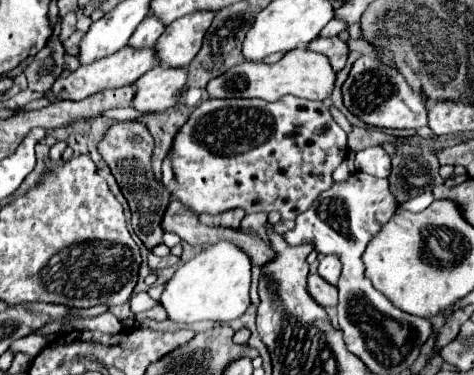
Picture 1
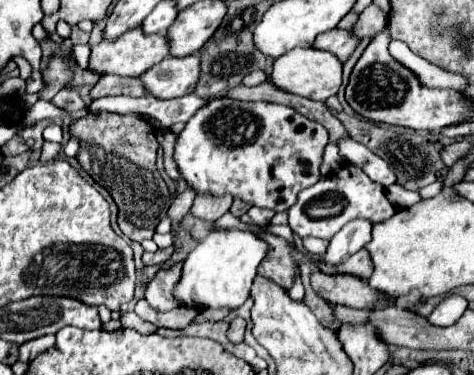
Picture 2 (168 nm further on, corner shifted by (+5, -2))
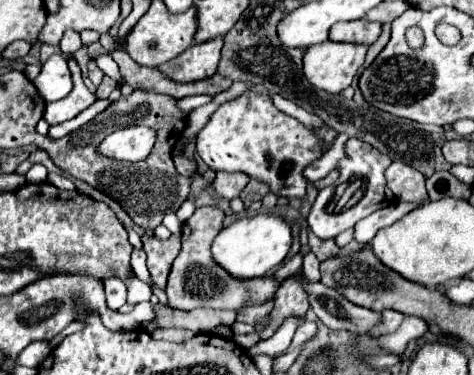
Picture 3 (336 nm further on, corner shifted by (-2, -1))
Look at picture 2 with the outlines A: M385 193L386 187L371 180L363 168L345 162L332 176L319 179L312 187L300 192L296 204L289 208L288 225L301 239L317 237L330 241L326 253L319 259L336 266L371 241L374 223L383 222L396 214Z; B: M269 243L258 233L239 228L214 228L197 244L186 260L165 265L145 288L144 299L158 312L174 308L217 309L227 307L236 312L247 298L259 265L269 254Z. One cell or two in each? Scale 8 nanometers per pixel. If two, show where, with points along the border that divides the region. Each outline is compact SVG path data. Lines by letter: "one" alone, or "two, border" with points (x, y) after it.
A: two, border (373, 223), (367, 218), (352, 219), (330, 241)
B: two, border (184, 261), (181, 267), (180, 278), (173, 291), (173, 294), (181, 302), (182, 306)

